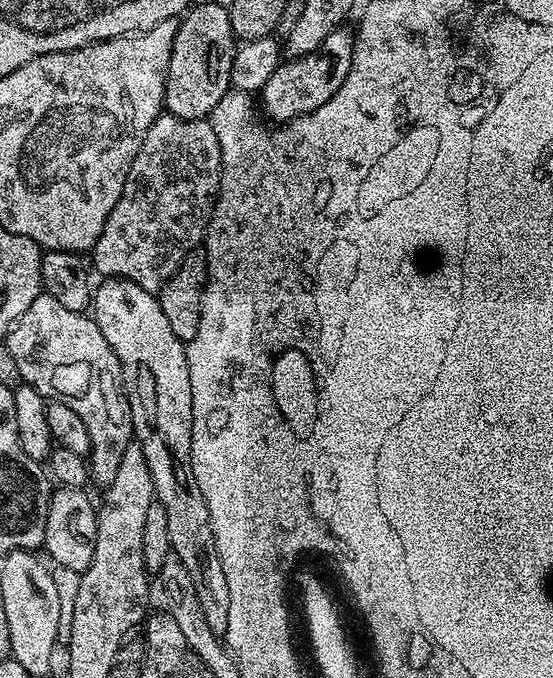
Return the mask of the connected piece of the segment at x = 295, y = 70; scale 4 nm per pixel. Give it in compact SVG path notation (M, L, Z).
M344 26L335 28L326 38L326 42L318 46L318 50L305 56L285 59L277 66L274 74L270 75L264 88L258 93L259 107L263 115L265 112L269 116L269 121L276 120L272 122L283 126L289 120L296 120L318 110L318 106L330 102L330 98L338 94L338 86L342 86L342 82L346 82L346 74L350 74L350 62L356 41L355 35L346 29Z

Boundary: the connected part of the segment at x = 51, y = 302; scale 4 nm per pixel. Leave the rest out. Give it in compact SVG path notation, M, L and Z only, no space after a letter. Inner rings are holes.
M42 294L26 306L26 314L16 319L6 343L23 383L38 390L45 401L70 406L82 418L86 434L90 434L86 459L91 483L106 486L114 482L126 446L134 443L132 419L120 363L95 319L84 312L66 310L53 296Z

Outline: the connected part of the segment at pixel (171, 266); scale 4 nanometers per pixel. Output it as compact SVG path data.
M161 114L150 130L146 130L142 146L126 174L122 198L118 198L114 210L110 210L110 218L106 218L106 226L90 253L91 267L95 271L97 268L101 277L117 276L142 286L142 290L159 293L160 287L175 274L186 254L201 247L212 207L220 194L221 166L222 150L218 146L218 134L214 134L211 119L183 120Z

